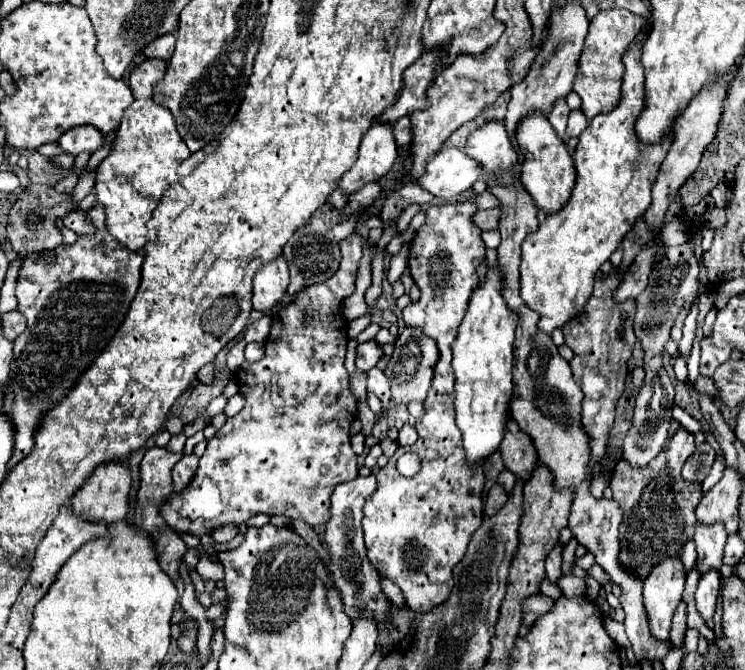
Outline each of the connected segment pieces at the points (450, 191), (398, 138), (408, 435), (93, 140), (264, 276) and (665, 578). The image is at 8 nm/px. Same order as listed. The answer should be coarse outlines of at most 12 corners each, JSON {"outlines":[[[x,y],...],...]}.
{"outlines":[[[443,146],[419,182],[453,200],[479,180],[481,168],[463,150]],[[409,116],[393,124],[397,146],[409,146],[411,122]],[[411,424],[399,430],[399,444],[413,446],[417,432]],[[77,126],[59,138],[67,154],[95,152],[103,134],[93,126]],[[283,256],[253,278],[253,308],[271,310],[283,300],[289,266]],[[661,560],[645,578],[651,634],[665,642],[681,602],[685,568]]]}

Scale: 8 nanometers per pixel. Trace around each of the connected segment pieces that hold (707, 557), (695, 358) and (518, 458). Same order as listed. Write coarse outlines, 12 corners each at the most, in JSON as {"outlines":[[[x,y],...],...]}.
{"outlines":[[[697,522],[697,568],[721,568],[725,526]],[[695,340],[687,364],[689,380],[695,382],[699,376],[700,342]],[[513,420],[507,424],[501,456],[523,482],[537,466],[533,442]]]}

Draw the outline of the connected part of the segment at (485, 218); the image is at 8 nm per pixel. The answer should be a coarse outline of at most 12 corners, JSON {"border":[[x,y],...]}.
{"border":[[501,208],[479,210],[473,220],[481,230],[497,230]]}

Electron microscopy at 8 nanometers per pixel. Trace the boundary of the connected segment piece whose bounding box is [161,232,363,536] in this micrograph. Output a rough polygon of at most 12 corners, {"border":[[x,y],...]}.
{"border":[[363,236],[275,310],[243,410],[161,508],[179,534],[331,518]]}

